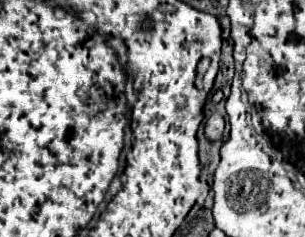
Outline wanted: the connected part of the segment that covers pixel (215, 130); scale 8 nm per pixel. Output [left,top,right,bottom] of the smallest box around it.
[206,113,224,141]

